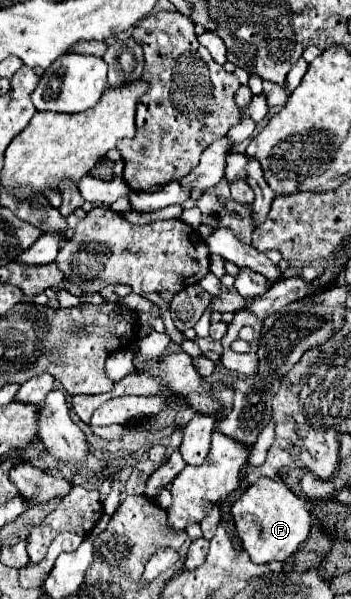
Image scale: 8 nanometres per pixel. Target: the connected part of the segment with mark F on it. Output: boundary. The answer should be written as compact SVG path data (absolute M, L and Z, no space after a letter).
M259 478L253 486L249 486L245 494L231 506L231 514L243 548L249 552L255 564L287 560L293 552L297 552L311 530L311 516L305 500L293 494L283 482L271 478Z

